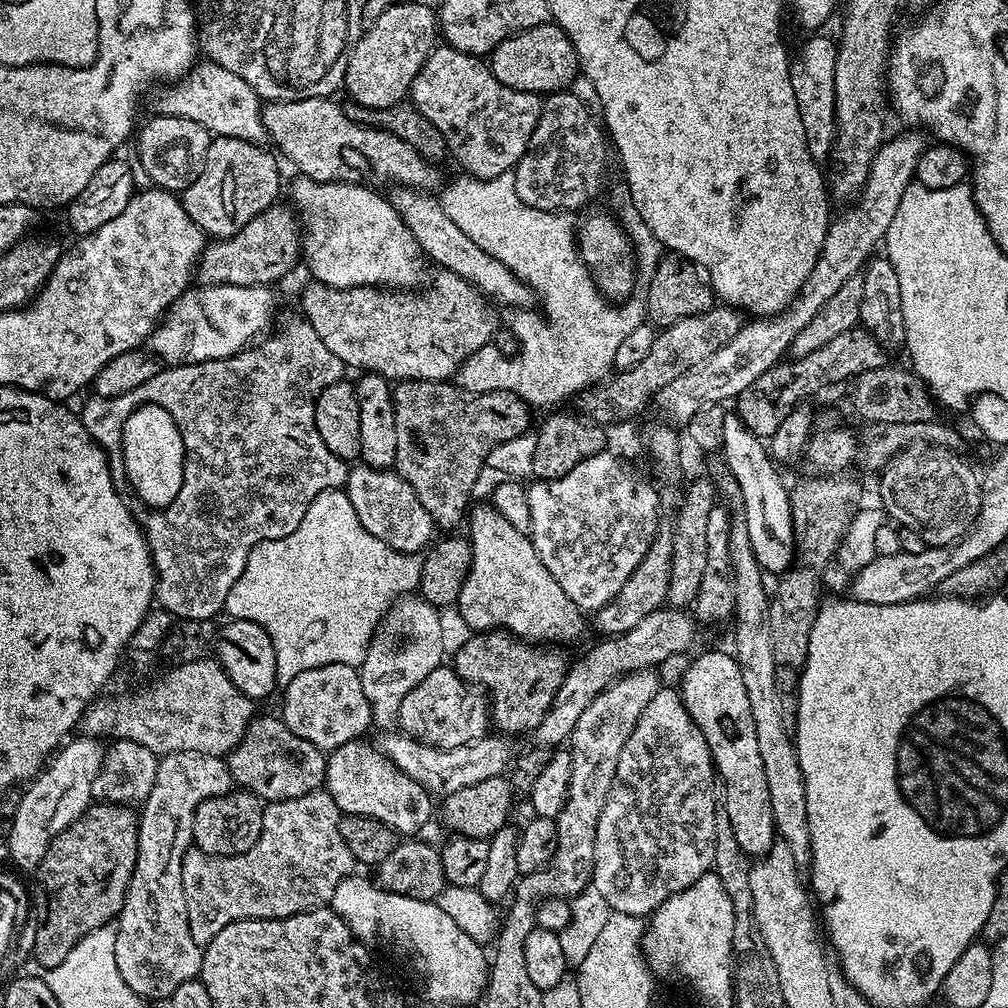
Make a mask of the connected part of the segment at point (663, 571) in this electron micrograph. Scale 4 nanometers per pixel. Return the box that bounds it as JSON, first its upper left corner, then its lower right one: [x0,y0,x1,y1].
[595,523,674,638]

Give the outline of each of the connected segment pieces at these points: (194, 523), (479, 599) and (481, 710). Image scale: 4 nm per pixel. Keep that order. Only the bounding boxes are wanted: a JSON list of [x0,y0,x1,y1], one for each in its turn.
[[78,318,349,621],[458,503,585,642],[399,667,490,748]]

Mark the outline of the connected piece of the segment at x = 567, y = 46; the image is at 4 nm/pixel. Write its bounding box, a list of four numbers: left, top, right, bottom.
[490,22,580,94]

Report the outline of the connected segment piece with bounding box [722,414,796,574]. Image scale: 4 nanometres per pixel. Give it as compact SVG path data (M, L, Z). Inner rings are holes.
M735 414L724 417L722 430L722 456L728 469L738 482L744 516L742 522L750 534L750 546L757 558L772 556L772 568L776 574L793 567L796 535L792 529L792 497L789 485L780 481L773 459L765 441L755 436Z

